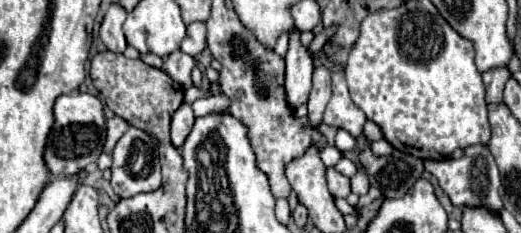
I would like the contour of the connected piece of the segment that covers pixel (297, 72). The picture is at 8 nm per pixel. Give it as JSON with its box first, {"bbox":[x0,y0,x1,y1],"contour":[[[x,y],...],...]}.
{"bbox":[285,28,313,108],"contour":[[[293,28],[289,32],[289,50],[285,56],[287,74],[285,74],[285,90],[287,100],[293,108],[307,102],[311,92],[311,74],[313,74],[313,56],[301,44],[301,32]]]}

